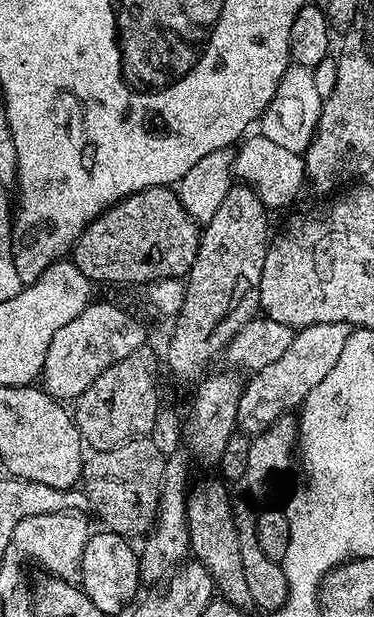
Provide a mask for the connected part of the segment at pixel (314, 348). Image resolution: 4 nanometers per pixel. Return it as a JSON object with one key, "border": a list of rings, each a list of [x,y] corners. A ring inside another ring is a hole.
{"border":[[[316,322],[307,328],[297,329],[287,352],[277,362],[264,366],[264,370],[253,373],[243,383],[238,428],[247,437],[253,438],[268,430],[268,426],[272,426],[272,422],[281,416],[293,413],[306,400],[306,395],[329,374],[332,366],[336,366],[351,331],[351,325],[344,322]]]}

